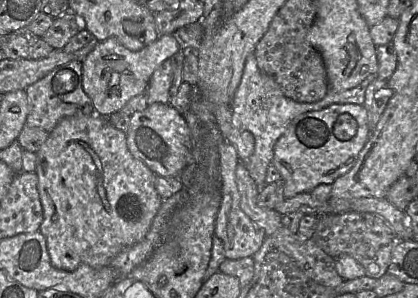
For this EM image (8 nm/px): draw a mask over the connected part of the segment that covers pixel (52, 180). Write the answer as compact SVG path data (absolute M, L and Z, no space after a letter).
M81 112L60 120L37 152L38 191L43 208L39 232L46 239L53 267L72 272L81 264L107 267L122 251L140 242L150 230L163 199L156 187L156 174L135 159L127 147L127 134L100 115Z

